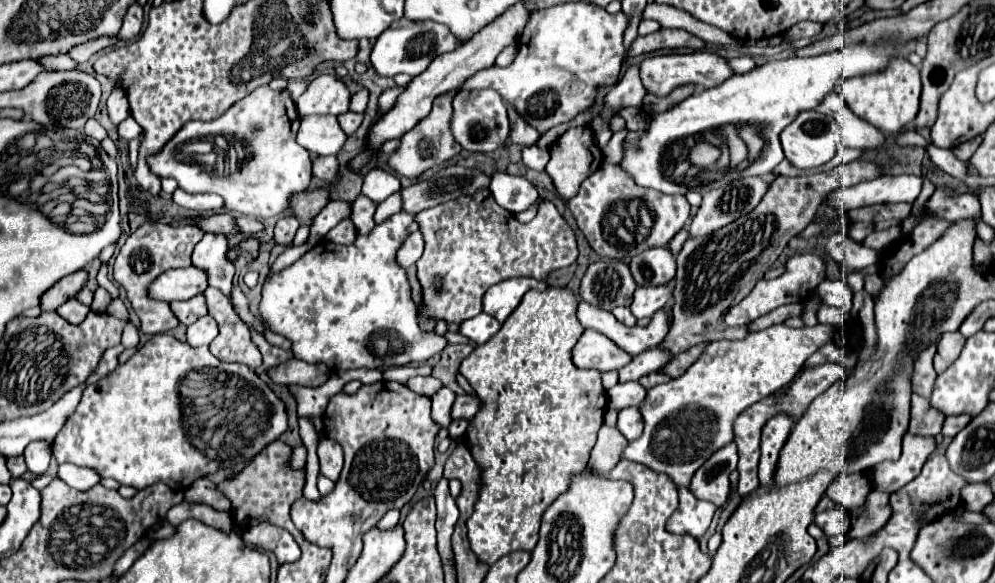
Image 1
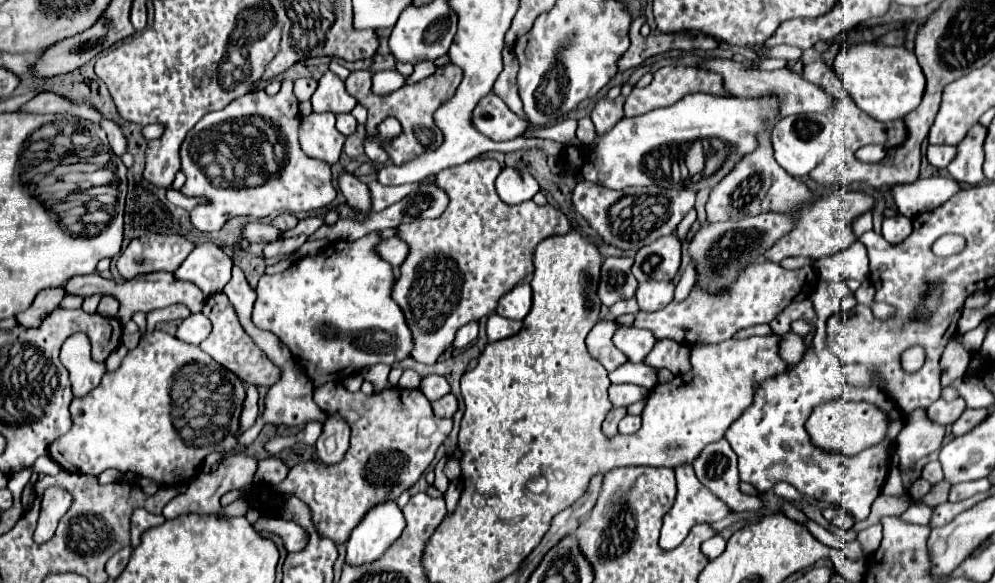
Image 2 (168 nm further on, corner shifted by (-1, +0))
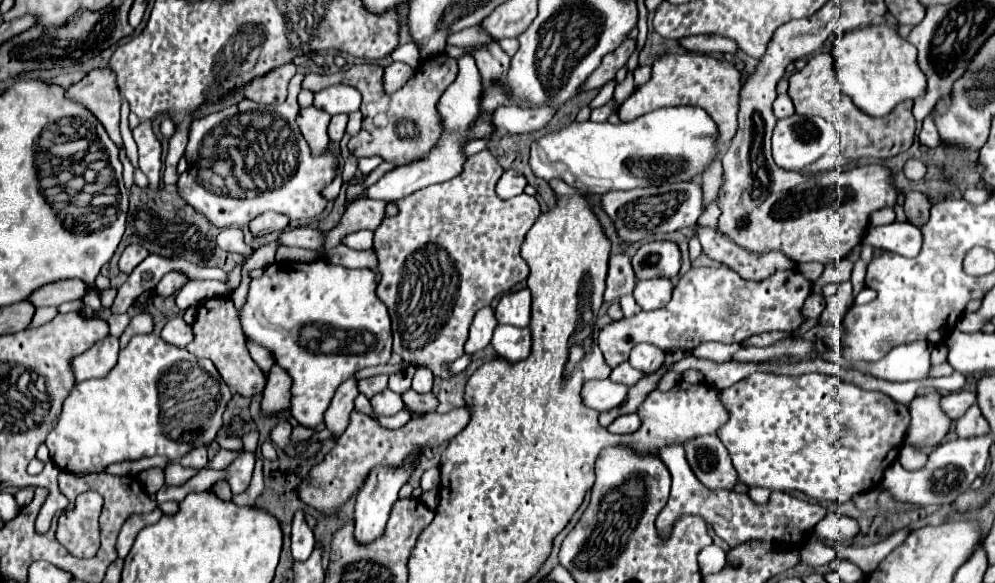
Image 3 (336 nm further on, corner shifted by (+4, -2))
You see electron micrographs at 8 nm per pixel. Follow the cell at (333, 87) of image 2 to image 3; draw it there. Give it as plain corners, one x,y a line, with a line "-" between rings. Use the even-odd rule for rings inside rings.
330,86
314,94
314,106
328,114
350,114
360,108
360,92
350,86

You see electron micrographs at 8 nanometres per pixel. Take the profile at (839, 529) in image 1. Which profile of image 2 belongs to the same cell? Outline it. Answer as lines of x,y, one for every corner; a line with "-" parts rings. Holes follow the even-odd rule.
841,506
823,510
823,516
825,516
831,524
835,524
837,528
841,528
841,530
851,530
851,528
853,528
853,518
851,518
851,514
847,514
847,510
843,510

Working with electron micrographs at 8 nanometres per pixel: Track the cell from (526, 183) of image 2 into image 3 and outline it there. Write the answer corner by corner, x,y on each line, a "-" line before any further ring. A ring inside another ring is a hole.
506,170
502,174
502,178
498,180
498,184
496,184
496,194
498,194
498,198
508,200
512,196
522,194
526,186
528,186
528,182
526,182
524,174
520,174
516,170

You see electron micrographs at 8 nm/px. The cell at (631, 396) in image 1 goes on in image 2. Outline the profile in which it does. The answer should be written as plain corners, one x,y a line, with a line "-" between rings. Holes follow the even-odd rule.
611,384
609,386
609,400
615,408
619,406
631,406
633,402
645,398
649,390
635,386
635,384

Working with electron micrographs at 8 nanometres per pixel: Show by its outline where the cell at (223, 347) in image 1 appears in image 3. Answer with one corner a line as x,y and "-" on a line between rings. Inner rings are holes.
228,296
210,298
202,302
198,308
196,322
194,322
194,340
188,344
188,350
198,358
210,358
232,392
242,396
256,396
262,394
266,386
266,376
260,370
260,366
250,358
242,334
244,332
240,328
240,320
236,316
232,300

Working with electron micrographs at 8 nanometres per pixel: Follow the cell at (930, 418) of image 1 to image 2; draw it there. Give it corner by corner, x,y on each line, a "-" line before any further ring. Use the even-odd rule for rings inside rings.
939,398
937,402
933,402
933,404
927,408
927,414
929,414
929,418
933,418
935,422
947,426
947,424
953,424
953,422
963,414
965,408
967,408
967,404
965,404
963,398
957,398
957,400
951,400
951,402

